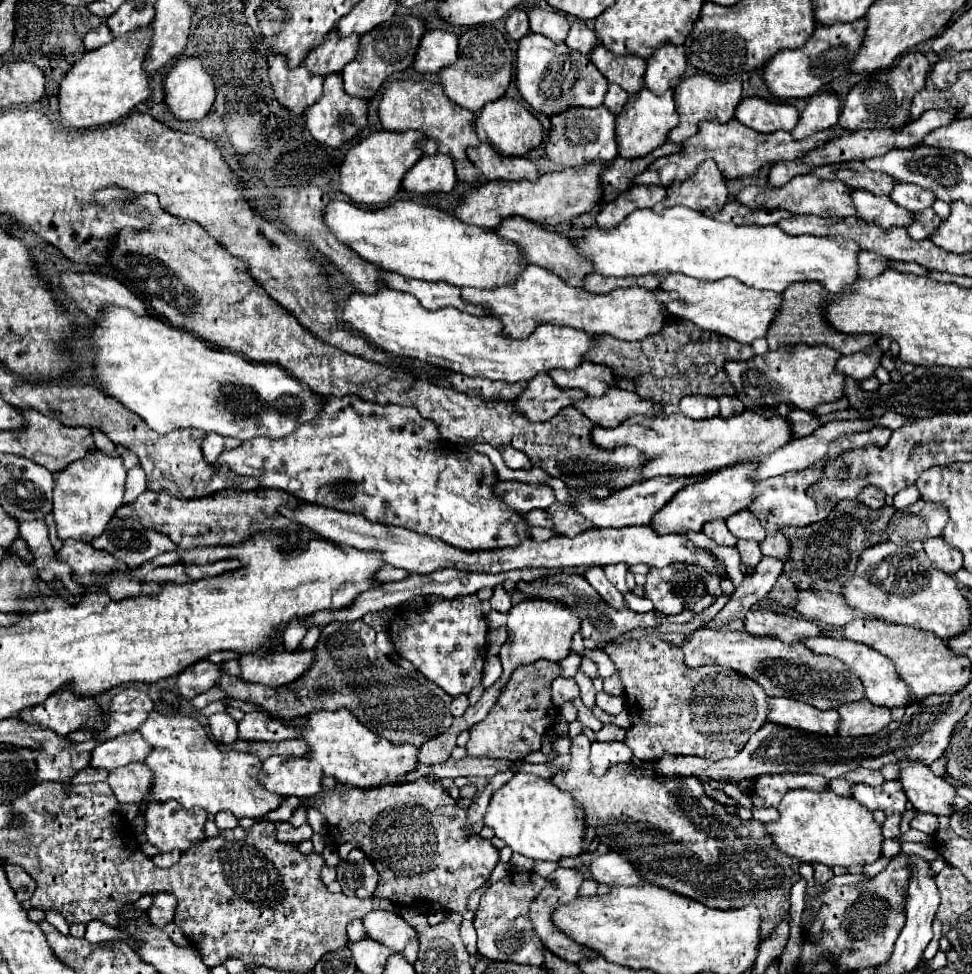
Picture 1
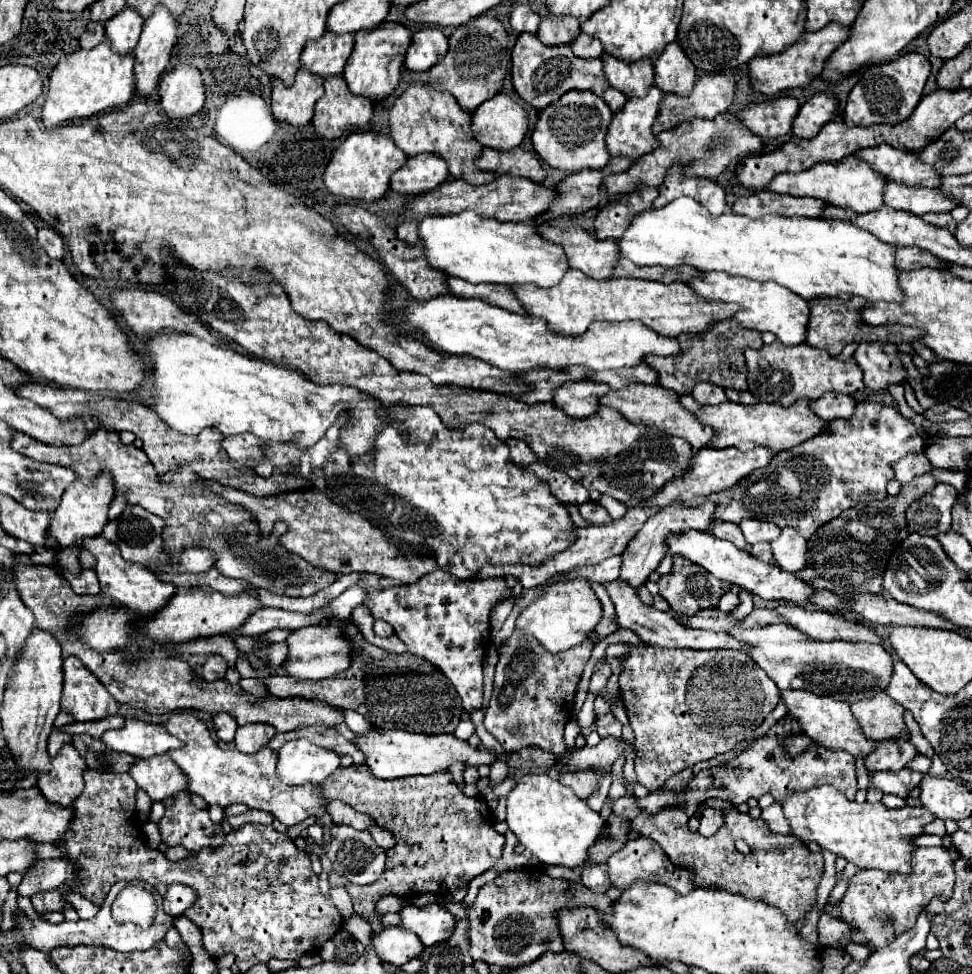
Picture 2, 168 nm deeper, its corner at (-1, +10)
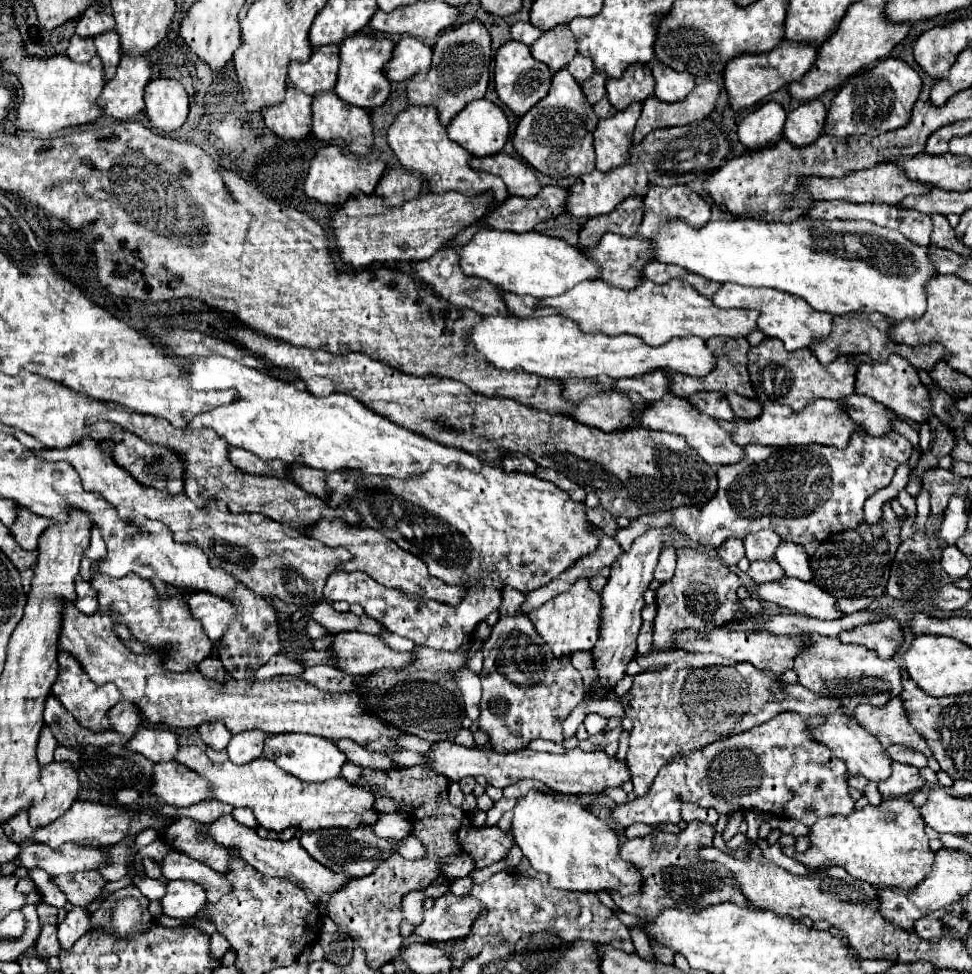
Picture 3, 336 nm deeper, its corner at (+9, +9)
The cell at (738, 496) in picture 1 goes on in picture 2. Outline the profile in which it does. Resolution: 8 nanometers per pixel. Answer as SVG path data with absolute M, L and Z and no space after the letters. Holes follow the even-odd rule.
M673 500L671 504L663 506L655 516L651 516L643 528L637 532L637 536L629 542L629 546L625 548L623 556L623 566L621 566L621 580L625 580L627 584L631 584L633 588L637 588L639 584L643 584L647 580L647 576L651 572L655 572L657 564L663 560L663 538L667 538L667 534L671 530L679 532L679 530L701 530L705 532L709 528L709 524L713 522L713 512L715 512L715 504L713 502L705 502L701 506L689 506L685 500Z

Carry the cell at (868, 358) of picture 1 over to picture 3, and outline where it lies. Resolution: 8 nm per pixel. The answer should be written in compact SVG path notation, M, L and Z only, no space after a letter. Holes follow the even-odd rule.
M891 355L887 363L873 363L873 365L861 365L857 371L857 383L855 383L855 393L871 397L873 401L885 405L899 417L905 417L917 425L927 423L929 417L933 415L931 411L931 397L929 389L921 383L917 369L903 357Z

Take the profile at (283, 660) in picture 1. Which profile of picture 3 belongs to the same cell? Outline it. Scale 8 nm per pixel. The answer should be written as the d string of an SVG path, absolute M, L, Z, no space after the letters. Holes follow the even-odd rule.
M337 633L331 647L341 671L351 675L377 673L381 669L401 671L413 663L413 653L393 651L381 637L367 633Z

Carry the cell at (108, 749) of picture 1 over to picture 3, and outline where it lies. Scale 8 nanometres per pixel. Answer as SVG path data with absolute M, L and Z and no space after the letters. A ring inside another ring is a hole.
M141 727L127 745L131 747L131 751L141 753L155 763L171 761L175 759L175 753L179 749L179 735L169 729Z

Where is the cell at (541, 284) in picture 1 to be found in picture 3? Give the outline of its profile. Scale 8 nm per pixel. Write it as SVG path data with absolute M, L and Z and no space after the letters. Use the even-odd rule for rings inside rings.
M673 279L665 285L657 283L641 283L635 289L611 287L603 281L597 283L579 283L569 289L565 295L549 297L539 301L541 307L555 307L561 315L579 323L583 331L601 331L605 335L637 335L649 345L661 345L675 337L697 335L701 339L709 337L747 337L757 331L759 311L749 309L721 309L711 299L699 295L689 283L681 279Z

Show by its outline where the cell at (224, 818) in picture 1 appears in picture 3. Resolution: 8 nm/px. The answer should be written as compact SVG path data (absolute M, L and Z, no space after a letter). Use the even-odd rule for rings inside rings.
M235 808L232 813L235 820L246 827L256 829L258 827L257 821L253 812L249 808Z

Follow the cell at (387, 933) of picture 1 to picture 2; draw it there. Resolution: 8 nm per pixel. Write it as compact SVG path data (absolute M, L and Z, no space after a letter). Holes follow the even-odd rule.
M429 904L423 908L405 906L399 912L399 916L401 916L401 928L417 934L417 938L425 946L433 946L437 942L447 940L455 926L453 914L449 914L439 904Z

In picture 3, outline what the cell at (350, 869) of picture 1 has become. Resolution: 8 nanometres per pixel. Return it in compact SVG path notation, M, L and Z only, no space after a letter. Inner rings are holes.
M369 827L367 829L329 829L329 831L309 831L299 837L305 851L319 861L321 865L329 867L331 871L345 871L345 875L365 877L371 875L387 857L397 853L395 839L381 839Z

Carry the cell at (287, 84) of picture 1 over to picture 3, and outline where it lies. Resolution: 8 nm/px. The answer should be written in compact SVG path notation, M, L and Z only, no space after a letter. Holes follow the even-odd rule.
M287 87L285 99L263 111L265 125L283 141L301 141L311 133L311 97Z

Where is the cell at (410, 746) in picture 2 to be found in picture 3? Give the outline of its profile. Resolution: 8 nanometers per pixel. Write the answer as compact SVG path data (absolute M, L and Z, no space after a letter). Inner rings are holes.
M437 743L433 751L427 751L425 757L429 759L429 767L433 767L437 773L443 773L449 781L459 781L467 775L477 777L483 775L489 785L505 789L507 785L513 785L521 779L537 779L545 783L549 789L555 793L601 793L607 787L621 787L631 779L629 767L625 761L619 761L619 757L609 757L605 751L595 751L587 753L581 751L579 747L569 749L565 753L535 753L529 749L513 751L513 753L497 753L493 749L467 749L457 743Z

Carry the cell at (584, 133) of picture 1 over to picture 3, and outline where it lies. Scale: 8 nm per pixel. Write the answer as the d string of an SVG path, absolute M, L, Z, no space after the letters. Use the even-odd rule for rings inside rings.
M565 69L553 77L547 97L519 119L511 143L515 151L539 173L555 179L569 175L579 177L595 169L593 131L597 127L597 121L599 119L585 99L579 83Z

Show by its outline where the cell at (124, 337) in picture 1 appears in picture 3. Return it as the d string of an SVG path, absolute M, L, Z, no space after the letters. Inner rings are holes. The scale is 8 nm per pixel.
M193 357L187 367L193 389L229 389L237 387L241 399L215 411L199 413L189 427L213 427L231 447L241 447L257 457L271 461L281 459L289 465L301 463L321 471L357 469L367 475L383 475L409 479L423 475L433 463L461 463L469 471L481 471L483 461L475 455L441 445L419 433L413 433L389 419L369 411L351 395L313 397L309 391L297 389L293 383L275 379L257 369L249 369L225 357Z

